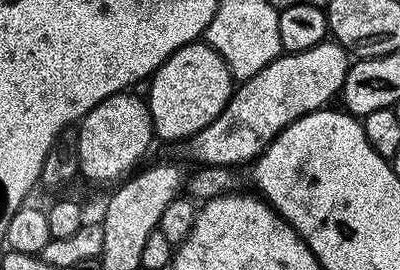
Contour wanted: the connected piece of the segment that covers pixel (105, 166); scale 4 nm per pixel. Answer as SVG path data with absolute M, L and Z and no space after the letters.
M126 91L109 96L94 107L79 123L78 172L97 183L112 183L128 176L139 162L151 141L155 139L153 120L150 117L148 104Z

